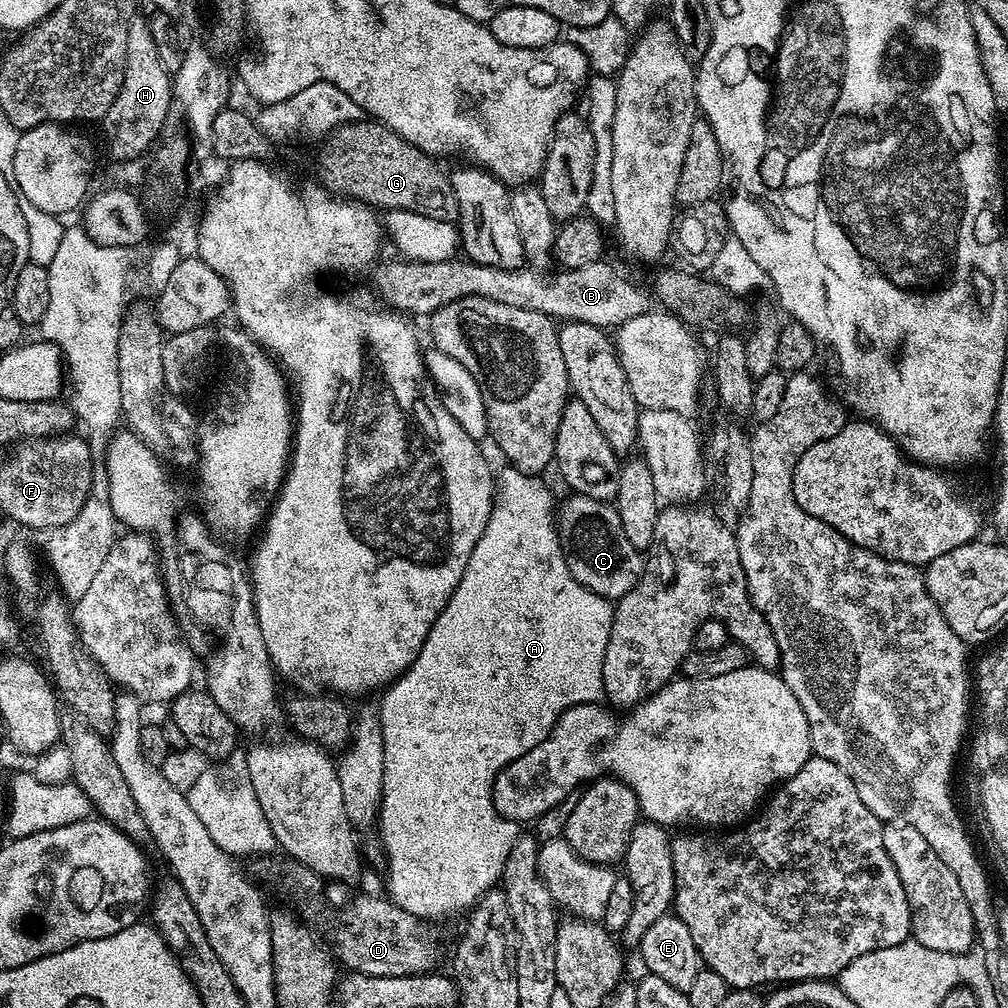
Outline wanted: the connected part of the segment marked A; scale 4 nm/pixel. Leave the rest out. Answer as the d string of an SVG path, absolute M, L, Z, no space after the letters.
M504 466L498 472L494 480L492 513L486 522L486 530L482 538L478 538L470 554L470 562L450 602L446 602L442 614L438 614L430 634L426 634L426 642L421 646L418 658L414 658L412 665L398 679L387 685L383 693L384 701L380 704L380 712L378 711L384 743L384 793L380 799L378 829L380 828L379 839L382 841L386 869L388 868L386 892L393 904L406 910L411 916L419 916L425 922L471 909L485 892L495 889L503 877L506 854L510 854L510 846L514 846L514 842L522 835L522 828L517 821L500 816L494 806L492 784L497 774L510 762L522 758L522 754L534 750L538 742L545 740L567 708L579 704L594 704L604 696L602 666L606 658L606 646L610 642L614 604L604 596L583 588L574 578L574 574L570 574L570 566L566 566L560 545L556 513L558 504L552 501L551 490L540 479L539 475L519 472L511 466Z

